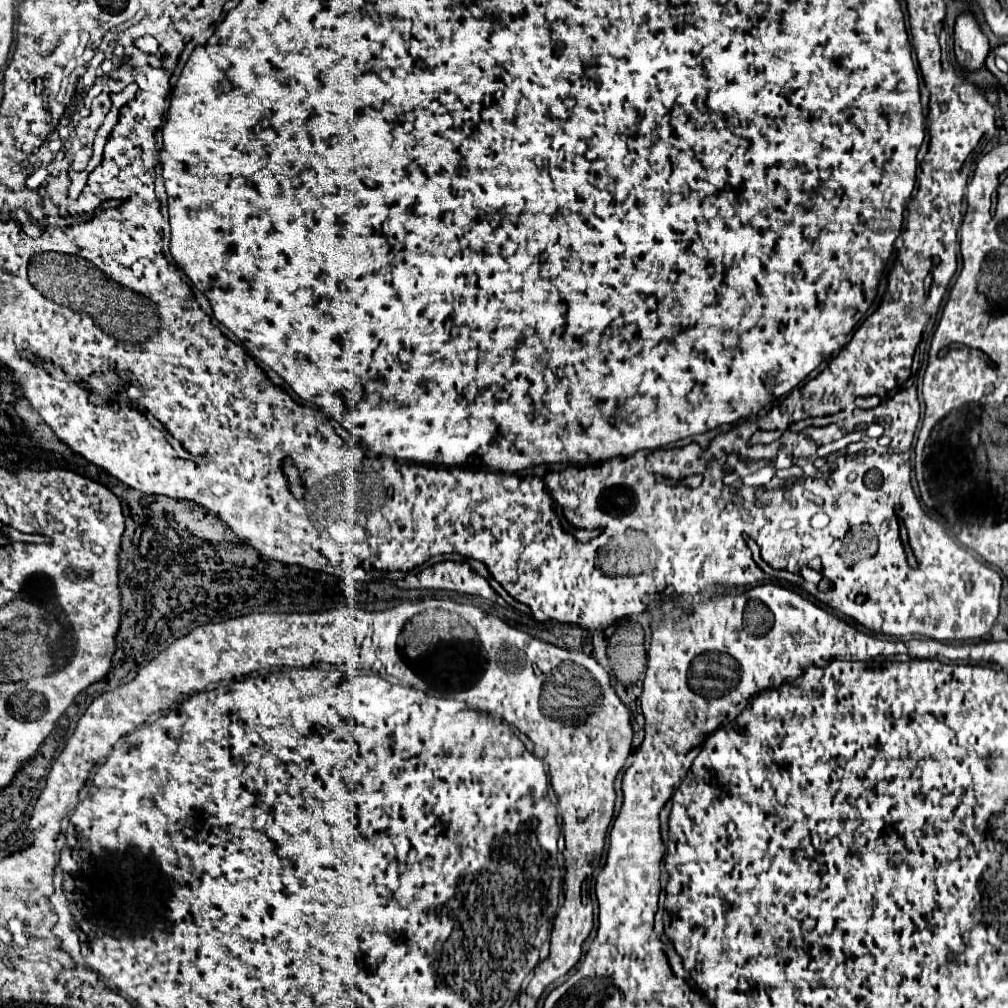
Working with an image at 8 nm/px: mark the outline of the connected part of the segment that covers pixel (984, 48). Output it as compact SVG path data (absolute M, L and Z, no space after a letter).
M961 12L955 22L955 56L967 70L979 70L989 54L989 40L973 12Z

